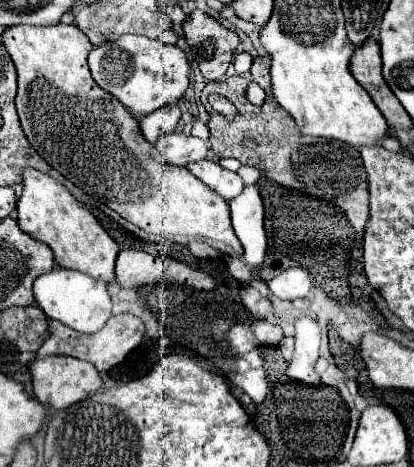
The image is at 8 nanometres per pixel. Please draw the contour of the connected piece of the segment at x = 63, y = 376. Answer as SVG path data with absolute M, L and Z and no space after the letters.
M53 355L53 357L45 357L45 359L37 359L31 363L31 373L33 373L33 393L41 403L47 403L55 409L67 409L75 403L79 403L81 399L93 395L95 391L99 391L103 387L103 379L99 375L99 371L87 363L87 361L79 361L75 357L63 357L63 355Z

